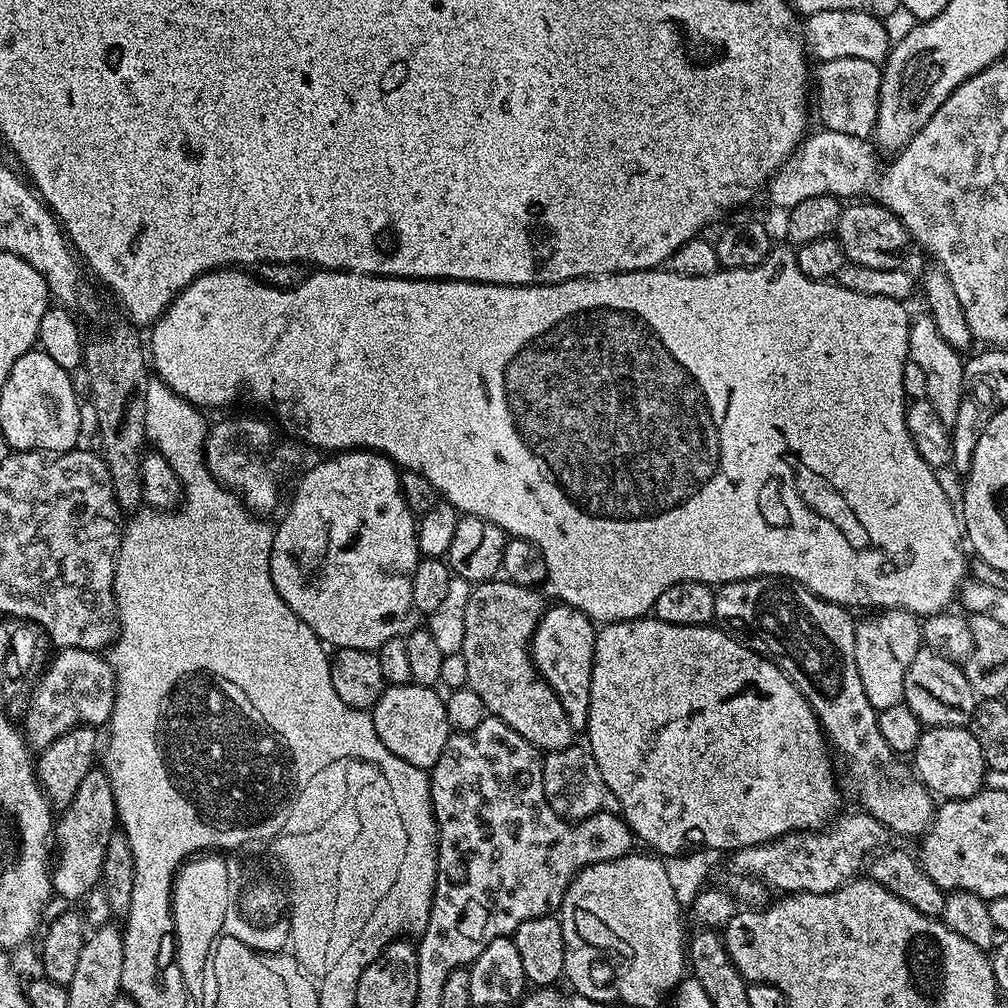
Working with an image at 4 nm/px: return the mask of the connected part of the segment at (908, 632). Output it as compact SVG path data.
M886 608L865 616L868 617L856 626L854 658L858 662L858 678L862 678L862 690L866 690L870 706L881 712L904 699L907 668L922 647L922 624L904 608Z

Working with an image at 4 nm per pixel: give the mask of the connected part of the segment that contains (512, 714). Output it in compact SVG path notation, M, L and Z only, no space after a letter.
M493 578L475 585L470 602L466 602L466 638L462 651L466 658L467 687L472 688L478 698L482 698L485 713L506 722L510 730L522 734L526 742L547 754L573 747L574 733L566 718L566 710L562 710L562 702L558 702L552 687L541 678L532 664L532 635L546 607L546 601L538 593L536 588L518 586L503 578Z

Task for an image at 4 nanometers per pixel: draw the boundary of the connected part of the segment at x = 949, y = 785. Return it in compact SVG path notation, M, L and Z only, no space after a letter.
M929 727L921 731L914 759L914 771L920 781L929 792L944 800L970 798L985 787L986 767L982 749L967 727Z

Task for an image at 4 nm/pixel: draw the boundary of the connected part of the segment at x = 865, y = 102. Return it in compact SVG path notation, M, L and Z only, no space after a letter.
M834 58L817 63L814 68L814 108L820 111L820 120L824 123L821 125L830 132L869 139L876 131L881 71L881 65L866 62L866 58Z

